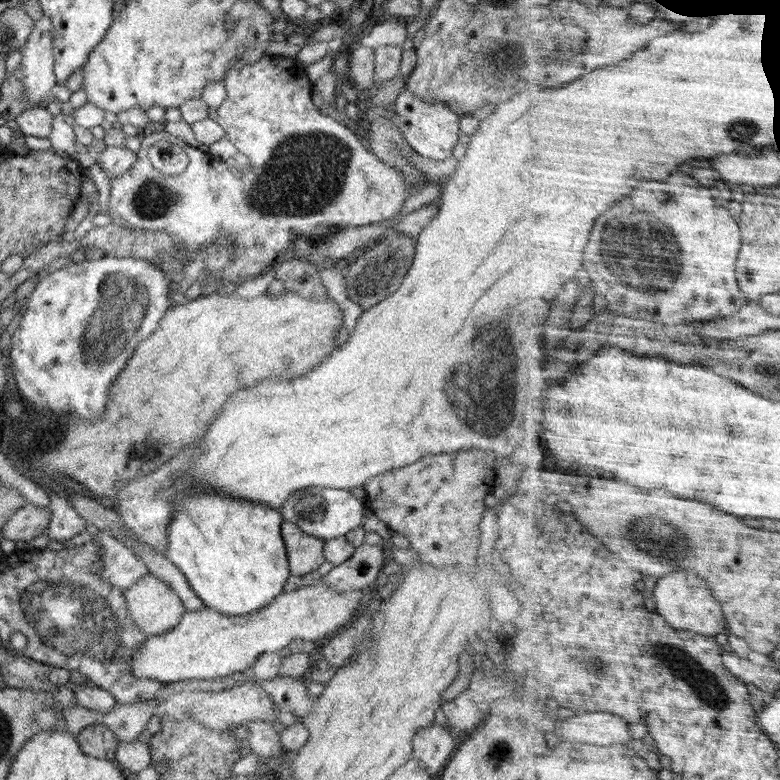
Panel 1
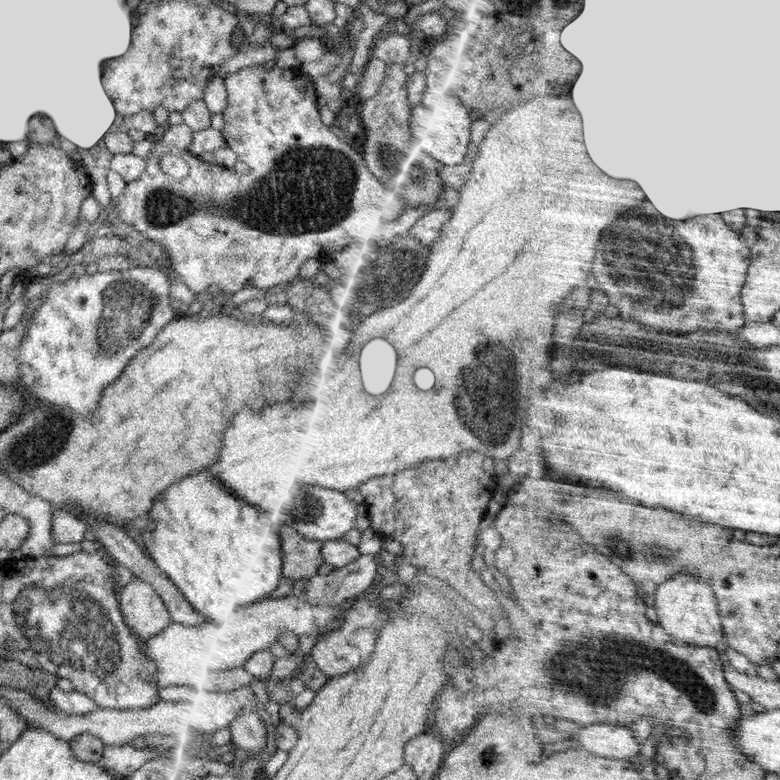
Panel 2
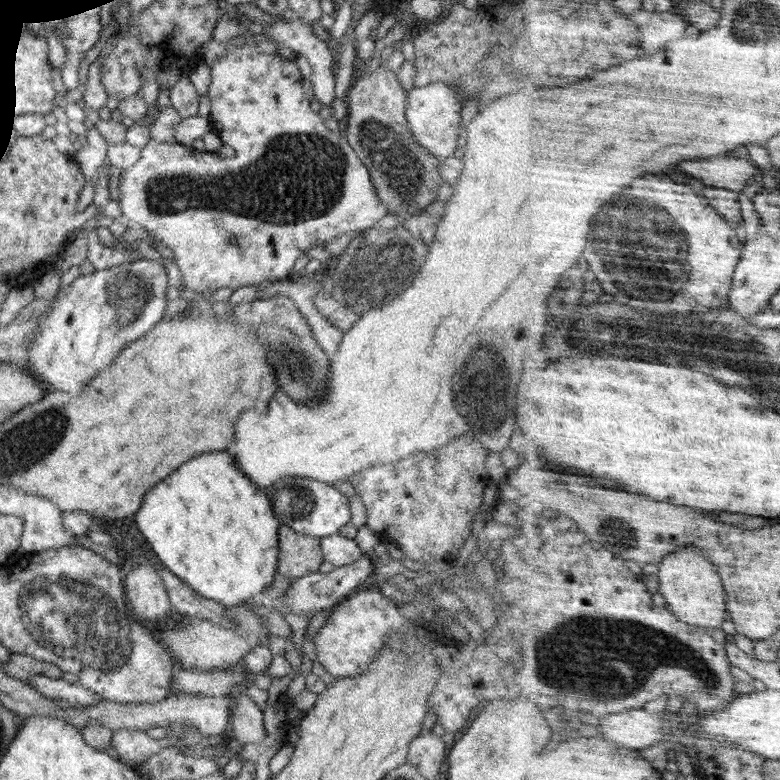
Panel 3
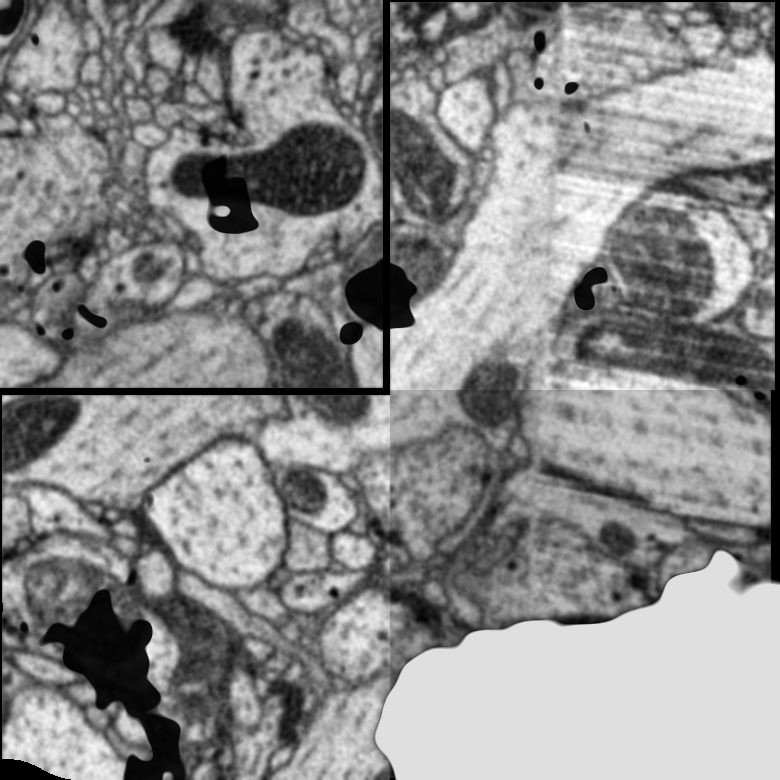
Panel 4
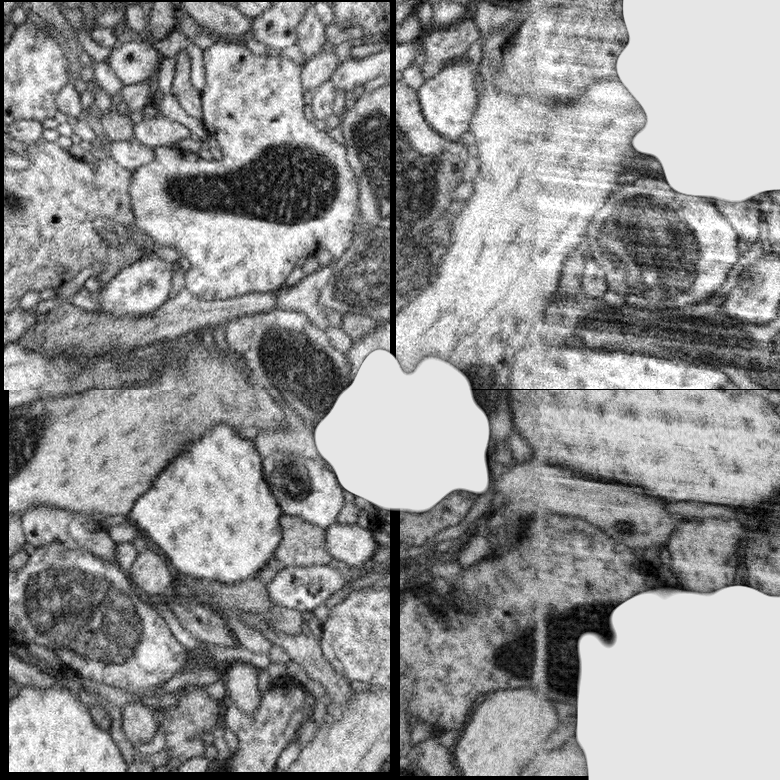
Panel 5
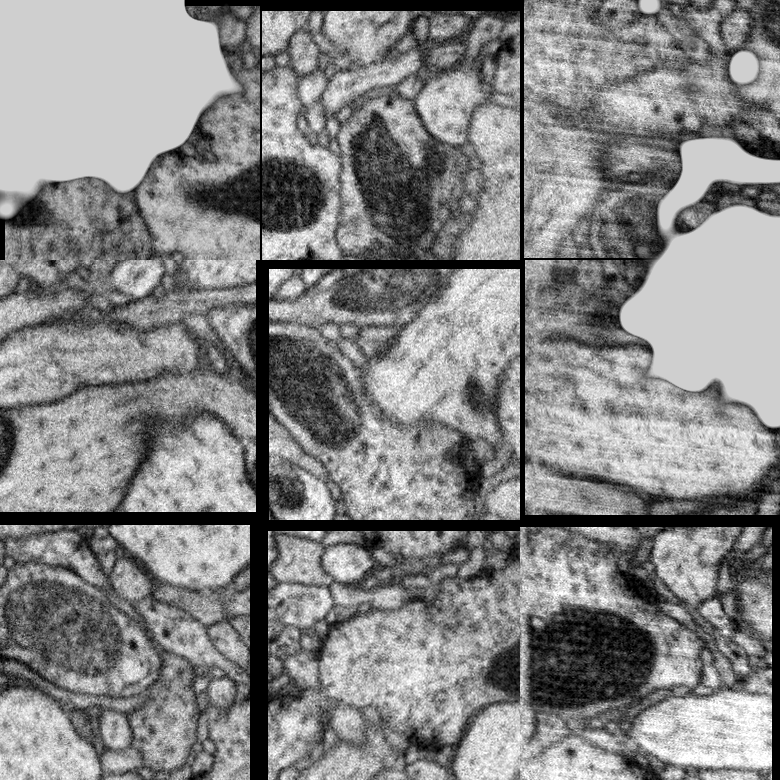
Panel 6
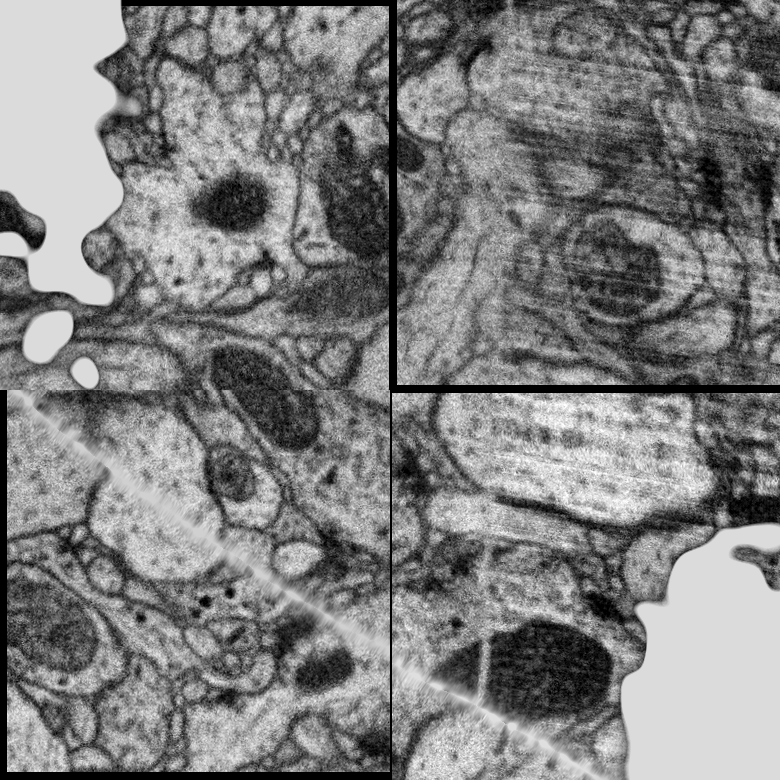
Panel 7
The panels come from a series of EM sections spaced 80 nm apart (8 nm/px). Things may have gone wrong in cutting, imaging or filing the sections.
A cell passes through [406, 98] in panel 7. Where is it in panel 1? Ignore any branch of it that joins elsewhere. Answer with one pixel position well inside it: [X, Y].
[430, 128]

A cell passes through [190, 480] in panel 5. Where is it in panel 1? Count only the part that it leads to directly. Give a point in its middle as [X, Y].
[232, 551]

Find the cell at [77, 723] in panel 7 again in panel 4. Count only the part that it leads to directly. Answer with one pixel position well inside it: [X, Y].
[131, 724]

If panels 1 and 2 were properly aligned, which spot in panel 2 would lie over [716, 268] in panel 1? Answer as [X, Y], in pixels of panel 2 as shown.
[724, 283]

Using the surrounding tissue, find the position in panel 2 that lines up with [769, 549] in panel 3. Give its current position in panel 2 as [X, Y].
[768, 565]

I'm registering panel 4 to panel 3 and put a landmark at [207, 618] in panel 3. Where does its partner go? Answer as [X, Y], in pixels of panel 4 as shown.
[215, 610]

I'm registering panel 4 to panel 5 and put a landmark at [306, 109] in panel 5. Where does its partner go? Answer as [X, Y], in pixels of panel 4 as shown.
[328, 97]

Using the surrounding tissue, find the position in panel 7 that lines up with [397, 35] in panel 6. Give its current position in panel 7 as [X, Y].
[366, 45]

